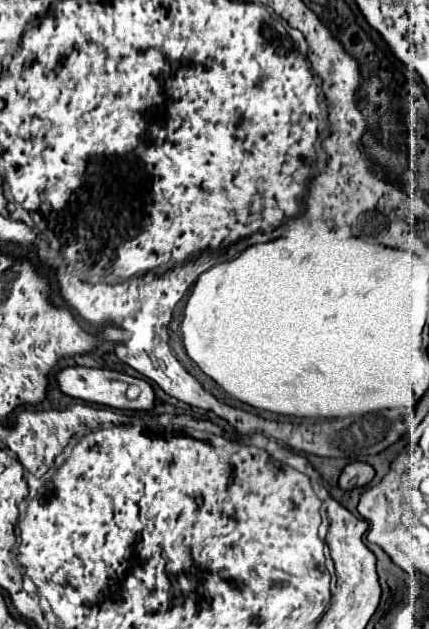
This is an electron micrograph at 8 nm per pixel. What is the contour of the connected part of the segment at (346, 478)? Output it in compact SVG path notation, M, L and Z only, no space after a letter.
M354 461L354 463L348 463L342 473L340 473L340 487L342 489L354 489L354 487L364 487L366 483L370 483L374 477L374 469L372 465L364 463L364 461Z

